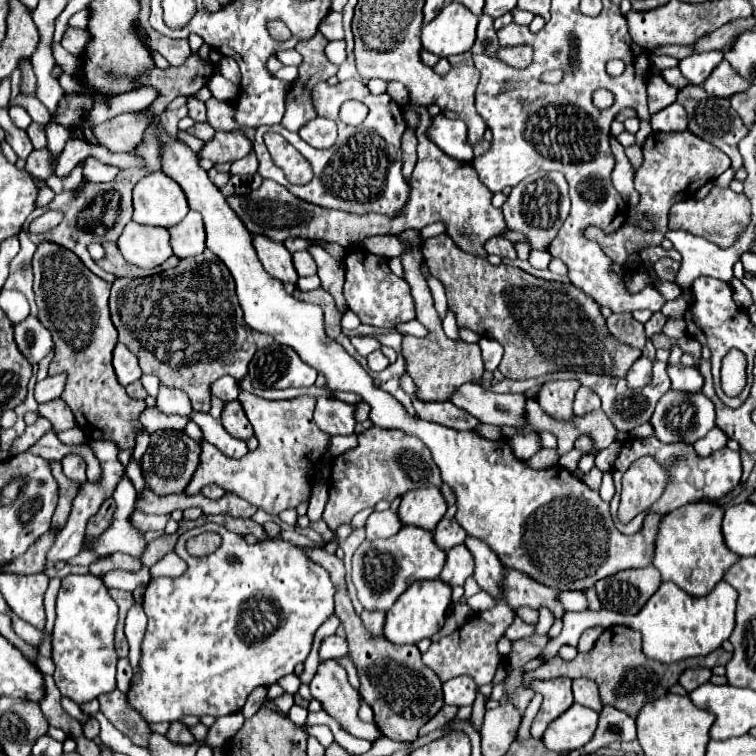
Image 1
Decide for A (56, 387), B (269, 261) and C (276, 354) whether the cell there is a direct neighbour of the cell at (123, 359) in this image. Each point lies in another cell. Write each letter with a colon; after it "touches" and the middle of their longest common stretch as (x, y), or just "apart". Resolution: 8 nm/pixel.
A: apart
B: apart
C: apart

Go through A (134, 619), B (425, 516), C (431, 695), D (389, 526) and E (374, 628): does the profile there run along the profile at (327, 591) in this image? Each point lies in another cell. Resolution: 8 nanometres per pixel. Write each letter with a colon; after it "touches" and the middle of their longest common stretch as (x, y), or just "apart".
A: touches (142, 640)
B: apart
C: touches (326, 570)
D: apart
E: apart

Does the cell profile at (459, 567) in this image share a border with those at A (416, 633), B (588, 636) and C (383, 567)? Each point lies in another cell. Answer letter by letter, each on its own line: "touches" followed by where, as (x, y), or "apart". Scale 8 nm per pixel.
A: touches (445, 582)
B: apart
C: touches (443, 566)

